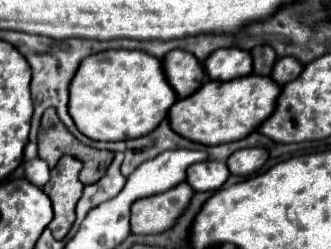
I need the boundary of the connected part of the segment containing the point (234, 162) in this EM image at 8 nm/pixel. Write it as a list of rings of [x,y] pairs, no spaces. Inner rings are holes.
[[[243,148],[229,156],[227,166],[235,176],[251,176],[261,170],[267,158],[269,158],[269,152],[265,148]]]

